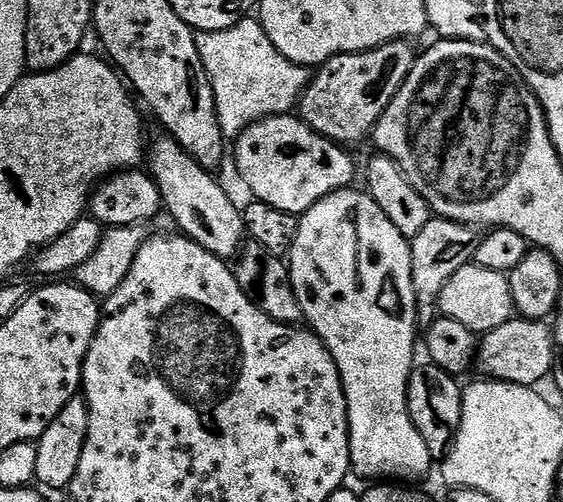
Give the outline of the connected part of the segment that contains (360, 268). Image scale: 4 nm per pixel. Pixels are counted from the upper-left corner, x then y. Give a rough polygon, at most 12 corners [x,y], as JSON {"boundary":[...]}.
{"boundary":[[359,187],[299,217],[307,327],[348,407],[352,472],[434,468],[408,409],[412,245]]}

